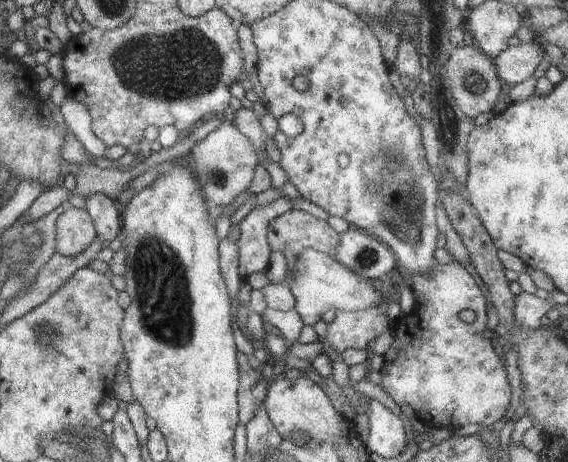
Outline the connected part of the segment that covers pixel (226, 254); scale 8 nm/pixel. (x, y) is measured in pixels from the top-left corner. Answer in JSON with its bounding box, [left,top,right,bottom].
[218,237,241,306]

